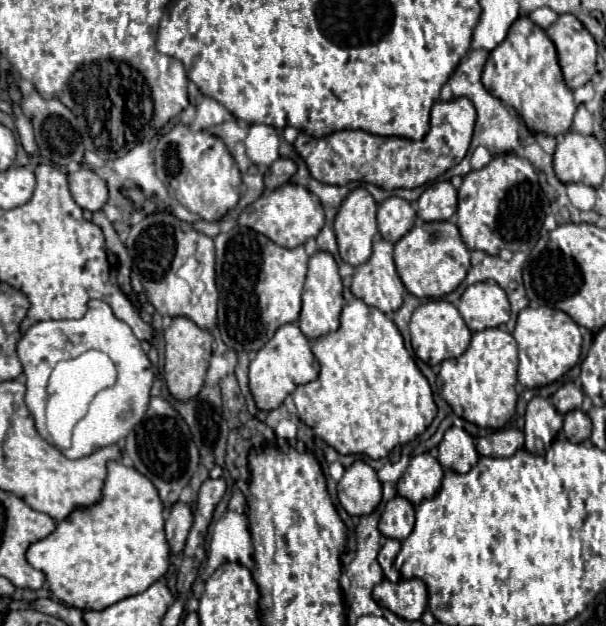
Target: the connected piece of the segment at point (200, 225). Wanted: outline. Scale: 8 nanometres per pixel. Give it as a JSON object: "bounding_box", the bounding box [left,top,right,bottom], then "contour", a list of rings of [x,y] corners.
{"bounding_box":[193,220,219,236],"contour":[[[195,220],[195,222],[193,222],[193,226],[195,226],[195,230],[203,232],[203,234],[207,234],[207,236],[217,236],[217,234],[219,234],[219,226],[217,226],[215,222],[205,222],[205,220]]]}

